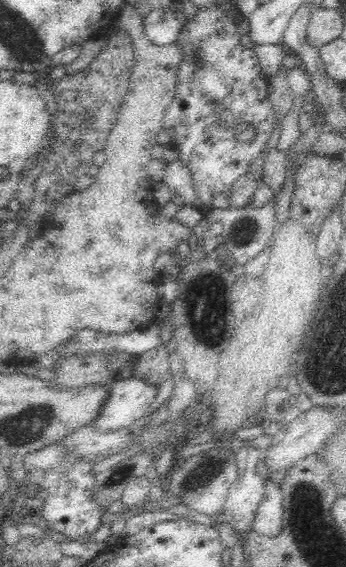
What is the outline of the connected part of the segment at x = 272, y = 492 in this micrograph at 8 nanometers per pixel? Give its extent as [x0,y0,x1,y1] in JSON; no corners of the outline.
[253,478,283,537]

